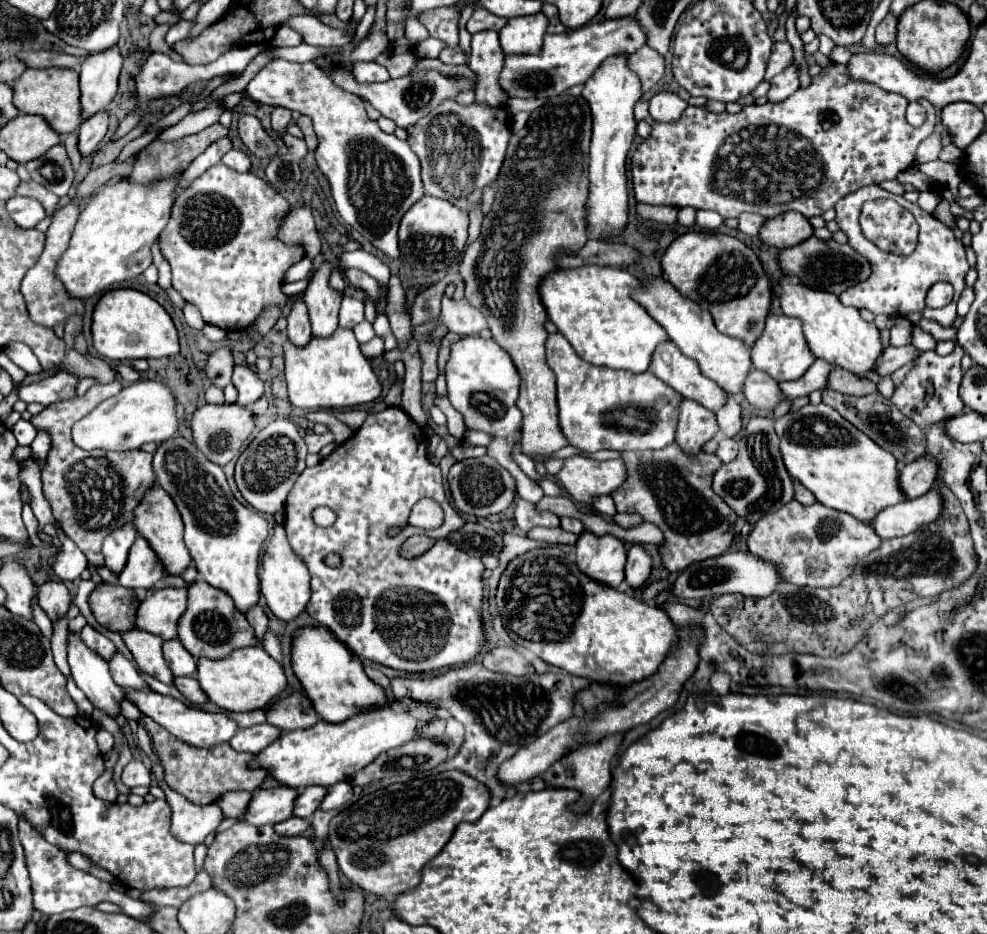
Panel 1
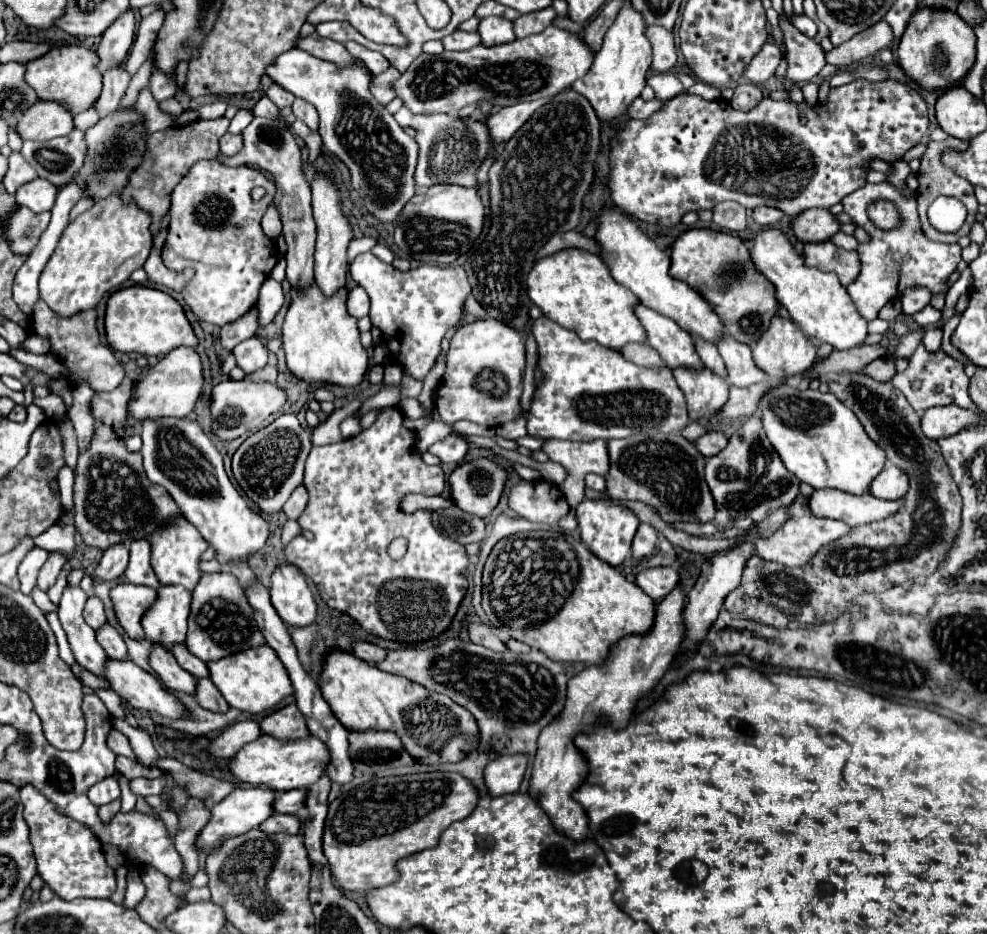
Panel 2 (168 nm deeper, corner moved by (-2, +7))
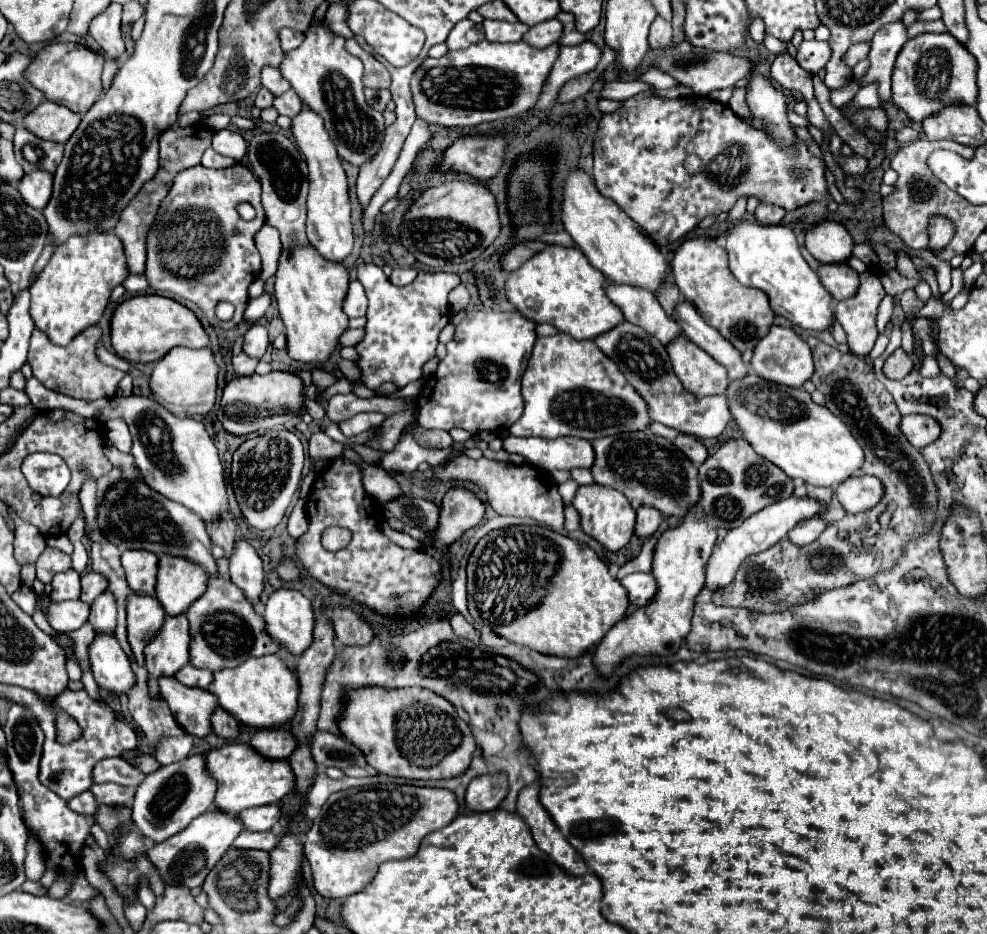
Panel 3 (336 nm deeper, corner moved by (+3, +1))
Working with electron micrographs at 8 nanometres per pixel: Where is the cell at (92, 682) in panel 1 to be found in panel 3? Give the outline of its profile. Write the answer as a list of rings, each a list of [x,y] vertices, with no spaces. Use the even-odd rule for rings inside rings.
[[[67,570],[67,572],[59,572],[53,582],[53,592],[51,592],[51,600],[77,600],[81,594],[81,586],[79,586],[79,574],[75,570]]]

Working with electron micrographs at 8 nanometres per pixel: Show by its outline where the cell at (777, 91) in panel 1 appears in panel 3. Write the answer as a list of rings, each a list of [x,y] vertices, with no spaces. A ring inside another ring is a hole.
[[[811,40],[811,42],[801,42],[801,46],[797,48],[797,64],[807,70],[809,74],[817,74],[829,60],[831,56],[831,48],[827,42],[819,42],[819,40]]]

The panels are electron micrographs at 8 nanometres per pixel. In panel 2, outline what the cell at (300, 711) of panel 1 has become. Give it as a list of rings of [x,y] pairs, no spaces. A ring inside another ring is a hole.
[[[294,704],[284,706],[270,716],[266,716],[260,722],[262,734],[268,734],[278,740],[298,740],[298,738],[308,738],[306,730],[306,720],[302,718],[302,712],[296,710]]]

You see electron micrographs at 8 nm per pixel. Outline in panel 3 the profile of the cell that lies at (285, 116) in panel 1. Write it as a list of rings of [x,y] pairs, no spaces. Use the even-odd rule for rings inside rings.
[[[263,68],[261,72],[261,80],[263,80],[263,88],[269,88],[269,92],[273,96],[281,96],[285,94],[291,86],[283,80],[283,76],[279,74],[277,68]]]

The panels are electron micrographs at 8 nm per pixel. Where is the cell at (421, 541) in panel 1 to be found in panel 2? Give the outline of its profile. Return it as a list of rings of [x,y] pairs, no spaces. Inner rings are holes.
[[[458,506],[430,510],[430,514],[434,528],[450,540],[456,540],[460,544],[470,544],[470,542],[480,542],[484,538],[486,532],[484,520],[468,512],[462,512]]]

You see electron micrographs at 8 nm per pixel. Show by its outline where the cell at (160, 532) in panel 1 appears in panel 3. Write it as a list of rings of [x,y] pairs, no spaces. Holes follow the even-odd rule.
[[[159,556],[159,572],[155,586],[157,600],[161,602],[169,616],[177,616],[185,612],[189,604],[201,596],[201,592],[205,592],[207,580],[209,580],[207,572],[201,570],[199,564],[193,564],[193,560],[185,560],[183,556]]]

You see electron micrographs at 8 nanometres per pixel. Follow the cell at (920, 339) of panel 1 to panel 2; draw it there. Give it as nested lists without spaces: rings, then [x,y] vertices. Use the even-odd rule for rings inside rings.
[[[928,304],[924,310],[920,310],[918,314],[910,316],[910,322],[916,324],[918,328],[926,328],[926,326],[930,326],[930,324],[940,322],[940,318],[942,318],[942,312],[936,310],[932,304]]]

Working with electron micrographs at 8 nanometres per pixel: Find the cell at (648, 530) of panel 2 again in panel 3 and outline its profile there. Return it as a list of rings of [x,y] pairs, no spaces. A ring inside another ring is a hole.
[[[641,508],[637,512],[637,524],[635,524],[635,536],[637,538],[647,538],[647,536],[653,536],[655,530],[659,528],[663,516],[657,512],[657,510],[651,510],[651,508]]]

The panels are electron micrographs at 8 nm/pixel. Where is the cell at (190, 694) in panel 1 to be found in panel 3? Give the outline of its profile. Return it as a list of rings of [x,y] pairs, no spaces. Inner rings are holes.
[[[217,706],[217,710],[213,710],[211,730],[213,730],[219,738],[227,738],[227,740],[237,738],[237,734],[239,734],[237,720],[235,720],[229,712],[225,712],[221,706]]]

